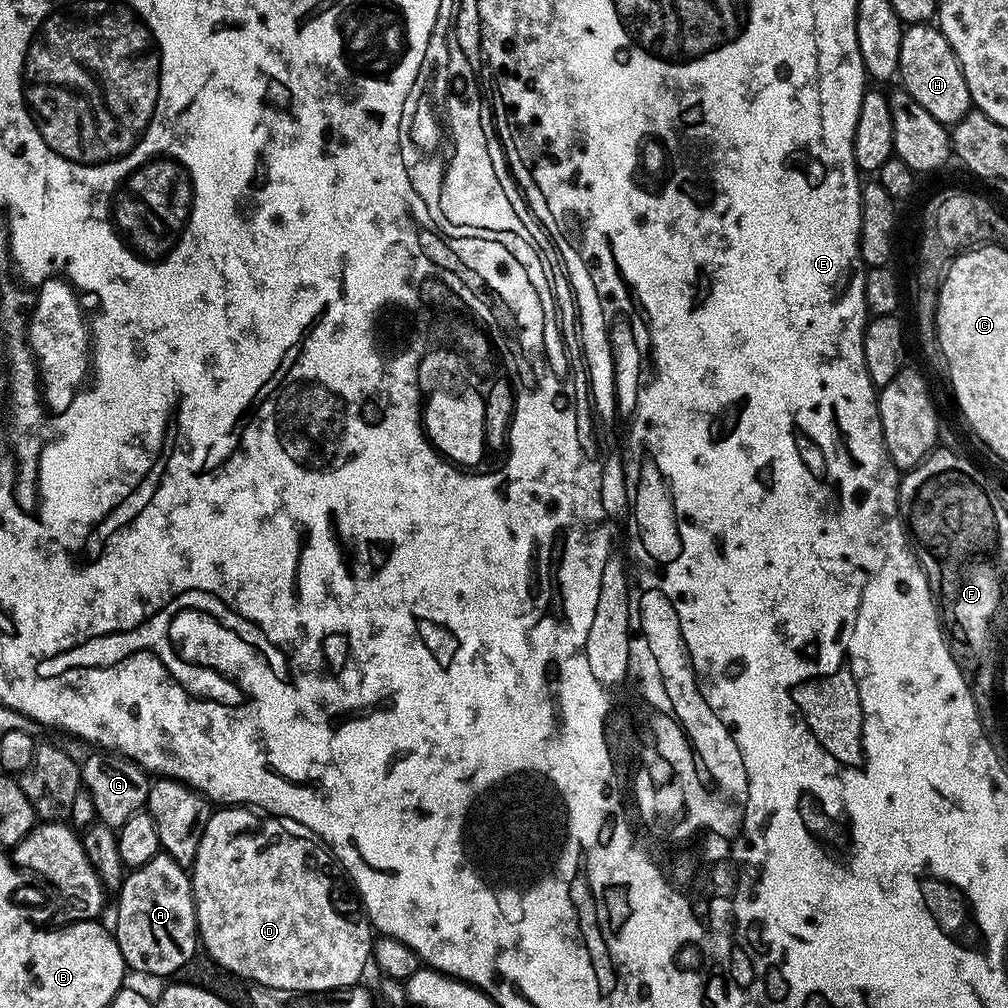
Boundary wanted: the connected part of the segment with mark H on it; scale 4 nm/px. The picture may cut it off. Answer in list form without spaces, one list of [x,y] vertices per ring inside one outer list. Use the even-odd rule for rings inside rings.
[[[935,23],[909,24],[905,27],[902,34],[902,50],[898,53],[898,66],[900,67],[898,80],[904,83],[901,84],[903,91],[908,92],[910,98],[914,98],[914,102],[918,102],[918,106],[922,106],[930,114],[934,114],[934,118],[939,124],[955,126],[966,113],[973,111],[972,95],[966,86],[962,66],[950,46],[950,42],[946,42],[946,38],[940,33],[940,29]]]

